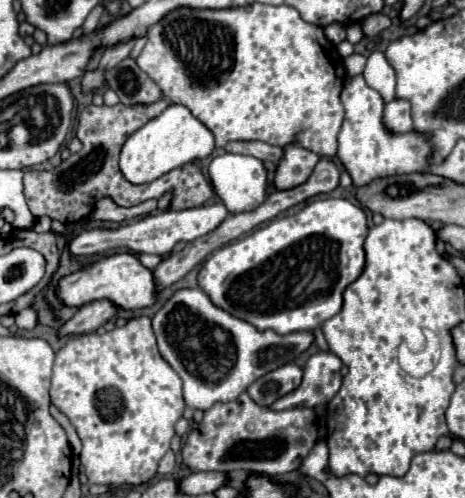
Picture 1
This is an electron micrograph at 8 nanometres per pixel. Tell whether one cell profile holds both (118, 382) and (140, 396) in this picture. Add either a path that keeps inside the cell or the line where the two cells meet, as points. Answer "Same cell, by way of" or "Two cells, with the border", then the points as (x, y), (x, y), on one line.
Same cell, by way of (130, 386)

